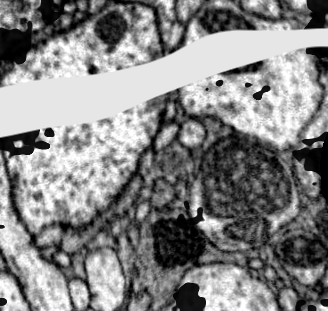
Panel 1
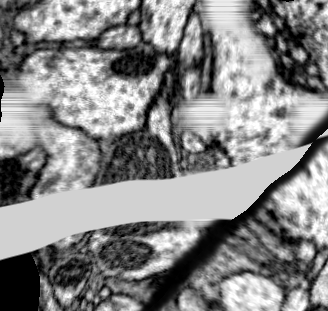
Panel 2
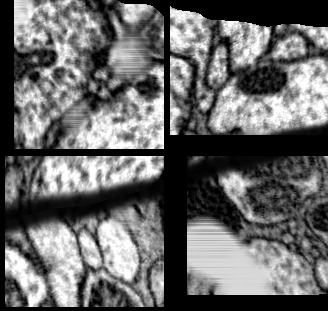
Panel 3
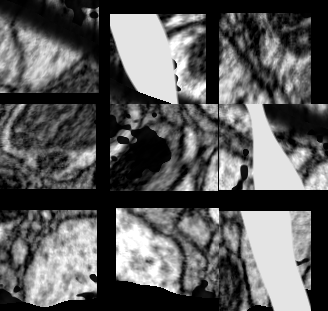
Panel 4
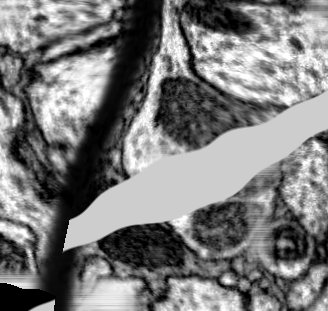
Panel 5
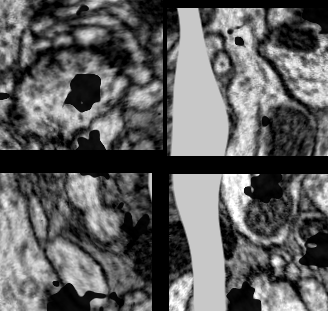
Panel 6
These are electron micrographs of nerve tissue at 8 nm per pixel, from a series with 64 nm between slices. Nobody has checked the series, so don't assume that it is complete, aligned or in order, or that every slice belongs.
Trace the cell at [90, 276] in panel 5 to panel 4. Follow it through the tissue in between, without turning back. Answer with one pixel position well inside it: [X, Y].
[196, 229]

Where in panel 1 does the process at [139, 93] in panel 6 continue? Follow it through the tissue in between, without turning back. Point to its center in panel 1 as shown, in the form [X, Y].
[192, 133]

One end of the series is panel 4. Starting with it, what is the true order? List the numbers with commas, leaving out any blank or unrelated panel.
4, 1, 3, 2, 5, 6

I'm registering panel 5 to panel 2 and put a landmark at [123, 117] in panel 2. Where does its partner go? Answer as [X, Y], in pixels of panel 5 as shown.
[211, 68]

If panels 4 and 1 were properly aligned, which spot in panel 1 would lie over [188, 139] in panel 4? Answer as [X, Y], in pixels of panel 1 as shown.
[142, 224]

